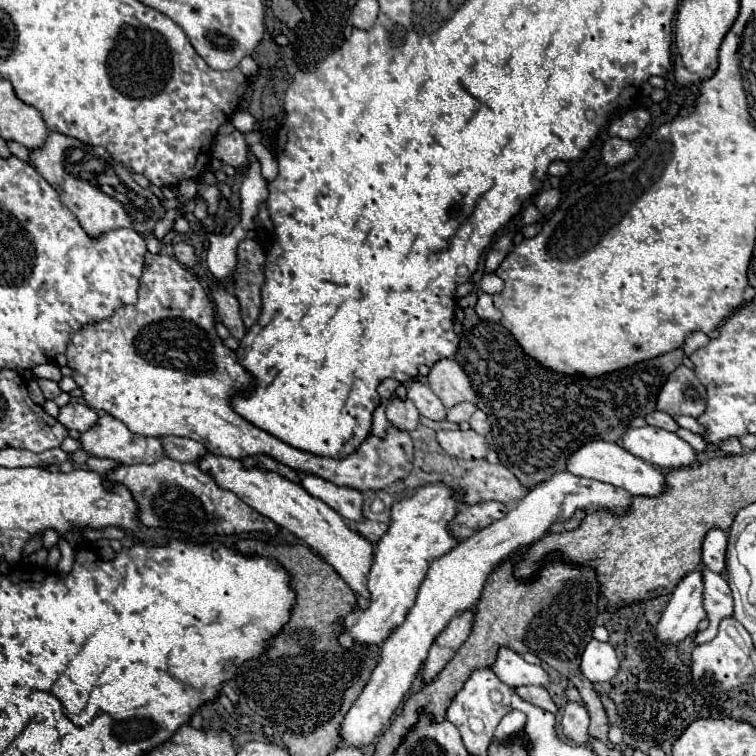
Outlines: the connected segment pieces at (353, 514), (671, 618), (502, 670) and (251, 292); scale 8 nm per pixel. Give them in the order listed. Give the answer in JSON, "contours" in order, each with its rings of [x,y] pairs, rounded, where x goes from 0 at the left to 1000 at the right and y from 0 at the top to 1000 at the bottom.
{"contours":[[[[396,626],[398,628],[398,642],[419,660],[427,660],[435,671],[440,671],[451,684],[464,687],[464,689],[483,689],[480,676],[478,676],[478,665],[480,665],[480,655],[470,647],[462,644],[446,644],[419,628],[406,628],[406,626]]],[[[917,755],[909,758],[888,784],[880,811],[869,824],[866,840],[877,851],[903,848],[922,835],[925,821],[933,816],[935,811],[930,806],[930,761],[927,755]]],[[[663,856],[657,861],[657,872],[649,880],[649,888],[671,906],[687,909],[687,906],[724,906],[726,896],[713,880],[697,877],[689,866],[676,861],[673,856]]],[[[324,316],[316,321],[313,356],[308,358],[308,382],[319,401],[319,419],[324,433],[335,433],[345,414],[345,380],[351,374],[351,335],[335,319]]]]}

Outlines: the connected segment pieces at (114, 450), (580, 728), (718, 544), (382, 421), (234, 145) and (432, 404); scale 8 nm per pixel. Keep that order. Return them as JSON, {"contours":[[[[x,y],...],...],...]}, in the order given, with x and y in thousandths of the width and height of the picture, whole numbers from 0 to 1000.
{"contours":[[[[134,549],[128,562],[107,575],[110,594],[126,604],[144,604],[165,615],[205,612],[218,597],[213,581],[184,578],[173,573],[163,557],[149,549]]],[[[753,927],[745,938],[745,967],[753,978],[758,978],[761,983],[776,983],[779,970],[779,940],[771,930],[766,927]]],[[[940,700],[930,716],[930,747],[946,758],[956,758],[959,726],[962,726],[962,705],[954,700]]],[[[504,530],[504,536],[496,541],[493,546],[493,573],[499,578],[507,578],[509,575],[509,567],[515,565],[515,557],[509,552],[509,530]]],[[[308,173],[306,179],[287,179],[282,189],[282,208],[306,218],[321,221],[327,216],[327,189],[319,173]]],[[[544,504],[538,509],[538,528],[544,528],[549,533],[549,538],[554,541],[554,546],[565,554],[583,557],[583,554],[591,552],[591,541],[581,530],[581,525],[567,515],[565,507]]]]}

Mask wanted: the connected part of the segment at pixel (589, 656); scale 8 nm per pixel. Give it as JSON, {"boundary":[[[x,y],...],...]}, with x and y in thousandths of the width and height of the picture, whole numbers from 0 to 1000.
{"boundary":[[[782,845],[771,861],[769,890],[784,903],[800,903],[813,896],[819,885],[819,872],[806,851]]]}

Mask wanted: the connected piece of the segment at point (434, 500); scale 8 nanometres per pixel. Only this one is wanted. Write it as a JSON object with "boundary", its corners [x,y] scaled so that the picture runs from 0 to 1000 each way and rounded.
{"boundary":[[[570,639],[549,647],[544,657],[528,660],[517,673],[515,702],[499,716],[496,742],[485,761],[485,779],[491,798],[485,806],[470,803],[454,819],[454,835],[446,840],[446,851],[456,858],[467,853],[499,853],[504,856],[509,845],[536,821],[536,813],[549,798],[552,782],[565,761],[567,747],[594,731],[604,721],[604,713],[594,708],[591,692],[602,684],[607,671],[607,657],[586,639]]]}

